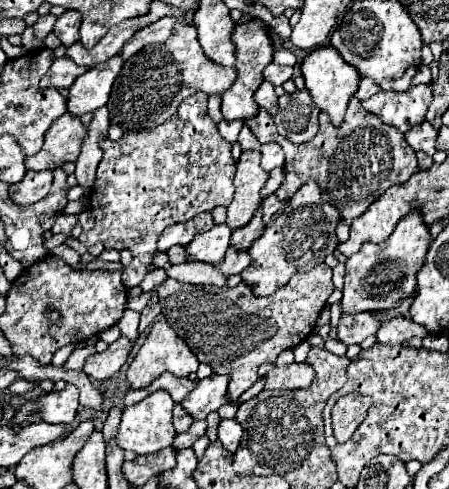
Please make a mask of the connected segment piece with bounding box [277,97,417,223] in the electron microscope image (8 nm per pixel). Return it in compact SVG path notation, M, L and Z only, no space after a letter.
M355 97L351 99L345 121L339 127L331 125L327 113L319 115L319 125L321 129L315 139L303 145L293 145L279 135L277 143L285 151L285 179L277 191L279 199L293 197L293 193L311 179L327 179L327 191L337 185L337 209L341 211L341 219L351 223L363 215L367 207L389 187L395 183L405 183L417 171L415 151L411 151L411 147L403 141L403 133L365 111L361 101Z

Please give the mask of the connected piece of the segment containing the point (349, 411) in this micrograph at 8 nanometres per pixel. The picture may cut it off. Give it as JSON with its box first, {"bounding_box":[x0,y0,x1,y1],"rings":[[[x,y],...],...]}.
{"bounding_box":[332,395,371,443],"rings":[[[345,395],[341,397],[332,410],[332,422],[335,438],[339,443],[347,441],[355,429],[365,421],[371,399],[363,395]]]}

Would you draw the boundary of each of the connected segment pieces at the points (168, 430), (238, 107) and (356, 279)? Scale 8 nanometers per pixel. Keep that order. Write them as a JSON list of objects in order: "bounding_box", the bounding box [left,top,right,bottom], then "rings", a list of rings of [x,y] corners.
[{"bounding_box":[117,391,175,455],"rings":[[[155,391],[153,395],[149,395],[147,399],[143,399],[141,403],[127,407],[123,411],[121,423],[119,423],[119,431],[117,431],[117,443],[121,449],[125,451],[135,451],[137,455],[147,455],[147,453],[155,453],[159,449],[171,447],[175,433],[175,427],[171,423],[171,411],[173,411],[173,399],[171,395],[167,395],[167,391]]]},{"bounding_box":[221,17,273,121],"rings":[[[253,17],[249,19],[247,23],[241,23],[235,27],[233,31],[233,43],[235,43],[235,57],[237,57],[237,79],[235,83],[223,93],[223,105],[221,105],[221,111],[223,111],[223,117],[233,121],[233,119],[249,119],[249,117],[255,117],[257,115],[257,103],[253,99],[253,93],[257,91],[257,87],[263,83],[263,69],[273,61],[273,41],[271,41],[271,35],[267,31],[267,25]]]},{"bounding_box":[343,203,431,313],"rings":[[[411,203],[409,215],[405,215],[389,239],[383,243],[365,243],[359,253],[347,259],[347,275],[343,287],[343,311],[359,313],[359,311],[383,311],[391,307],[399,307],[411,291],[417,289],[415,275],[425,263],[425,255],[431,243],[431,233],[427,223],[423,223],[423,213],[419,203]]]}]

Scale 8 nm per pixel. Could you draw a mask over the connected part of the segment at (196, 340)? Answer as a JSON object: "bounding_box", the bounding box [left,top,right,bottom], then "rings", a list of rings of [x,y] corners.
{"bounding_box":[127,263,333,401],"rings":[[[325,263],[317,265],[307,273],[295,273],[287,285],[283,285],[271,297],[255,297],[247,283],[237,287],[203,287],[185,285],[173,279],[165,279],[149,293],[141,293],[129,299],[127,307],[133,311],[143,311],[153,293],[159,295],[159,305],[163,317],[173,327],[173,331],[191,347],[201,363],[211,365],[217,373],[227,373],[229,387],[227,399],[237,401],[243,391],[247,391],[259,379],[257,367],[261,363],[275,364],[281,351],[297,347],[305,341],[317,323],[327,297],[333,293],[331,283],[333,269]]]}

